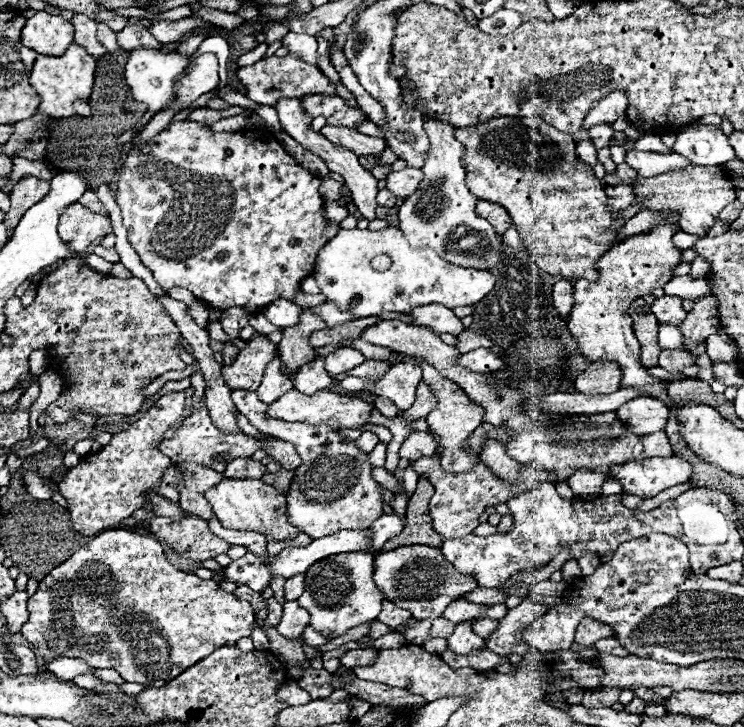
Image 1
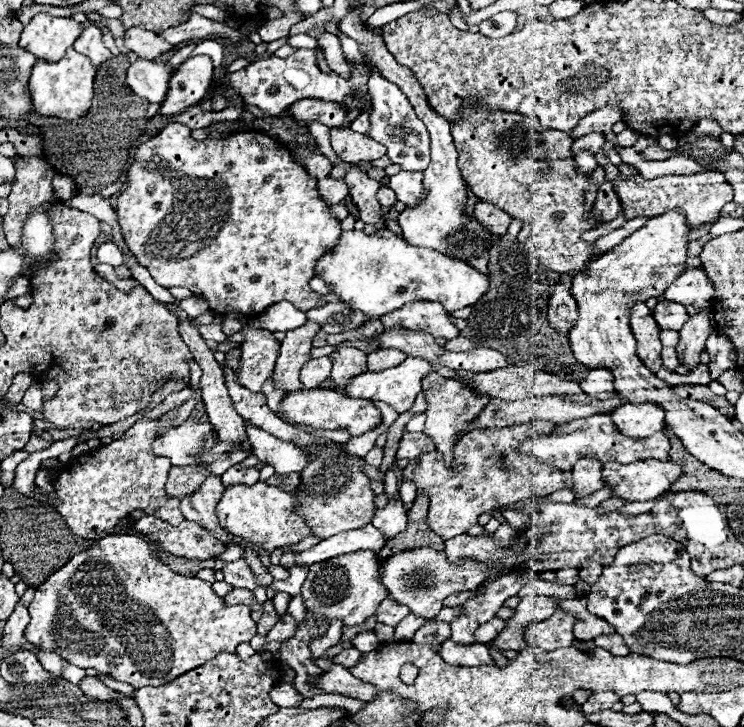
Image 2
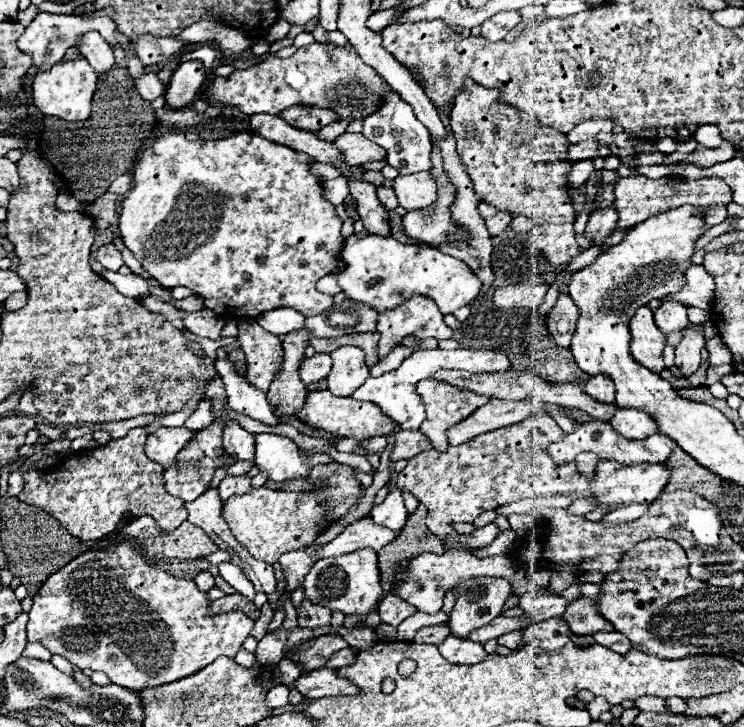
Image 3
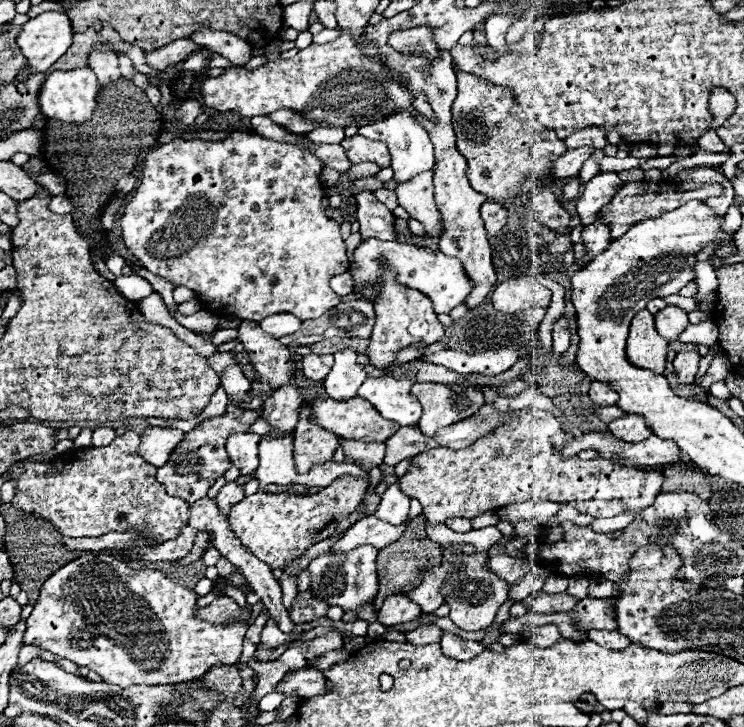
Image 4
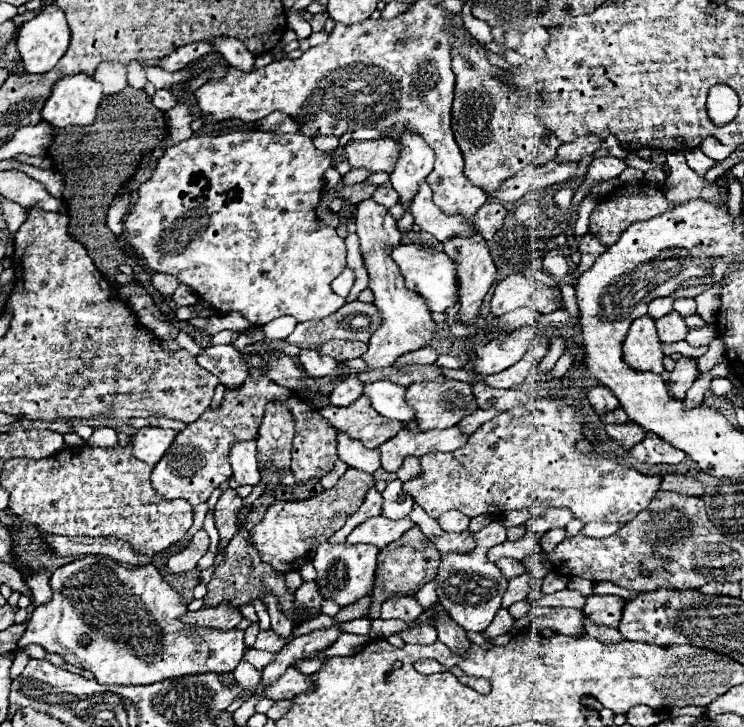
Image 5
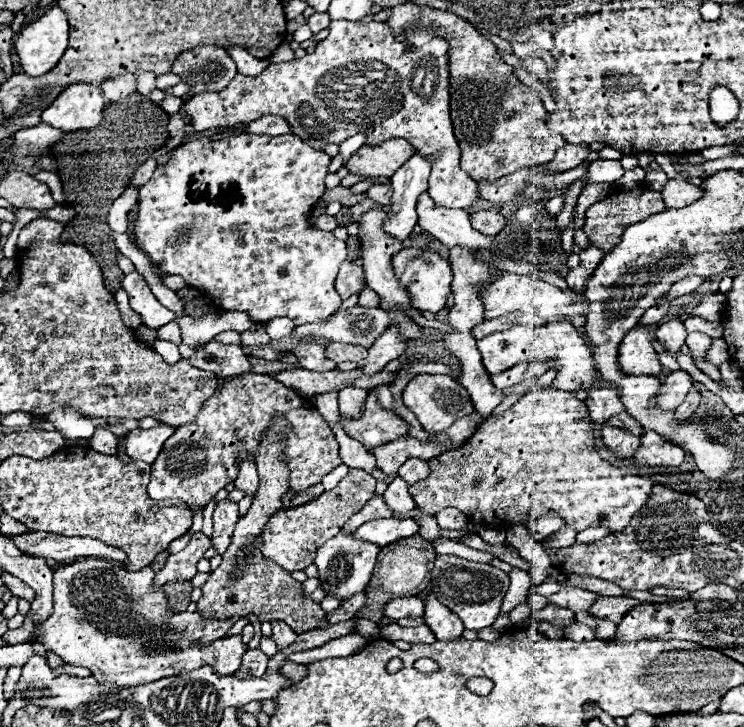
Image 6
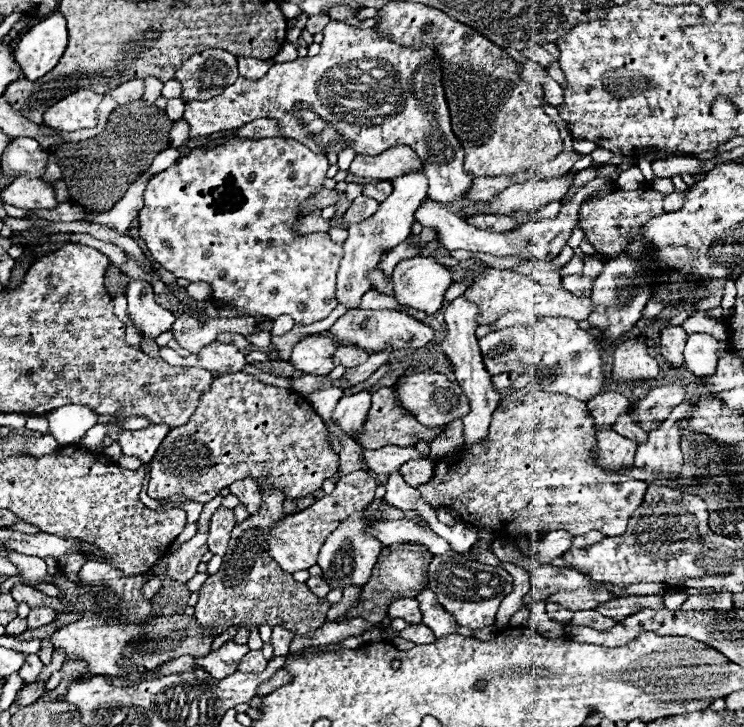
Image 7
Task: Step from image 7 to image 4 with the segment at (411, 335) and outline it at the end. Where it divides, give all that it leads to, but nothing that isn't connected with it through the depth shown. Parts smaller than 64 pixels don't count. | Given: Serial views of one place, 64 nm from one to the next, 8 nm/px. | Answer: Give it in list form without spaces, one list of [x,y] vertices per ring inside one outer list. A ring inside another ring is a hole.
[[[348,300],[338,304],[338,308],[326,312],[318,320],[302,322],[300,330],[280,338],[285,346],[296,342],[298,346],[312,346],[318,340],[330,338],[368,338],[372,334],[372,326],[376,322],[374,306],[368,300]]]

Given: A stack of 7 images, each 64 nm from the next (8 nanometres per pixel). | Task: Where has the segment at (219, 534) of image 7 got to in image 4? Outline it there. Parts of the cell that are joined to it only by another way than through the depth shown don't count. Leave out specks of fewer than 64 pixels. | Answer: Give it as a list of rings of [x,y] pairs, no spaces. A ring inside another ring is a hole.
[[[234,482],[224,484],[222,490],[220,490],[218,496],[216,496],[216,504],[218,504],[220,512],[222,512],[226,518],[228,518],[228,514],[230,514],[230,508],[232,508],[238,500],[244,500],[244,490],[242,490],[242,486],[238,486],[238,484],[234,484]]]

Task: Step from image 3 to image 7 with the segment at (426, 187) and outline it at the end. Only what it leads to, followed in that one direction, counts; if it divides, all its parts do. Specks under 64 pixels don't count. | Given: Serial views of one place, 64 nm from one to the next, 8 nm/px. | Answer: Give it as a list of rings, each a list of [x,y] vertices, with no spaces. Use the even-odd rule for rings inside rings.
[[[594,178],[590,182],[586,182],[582,188],[578,188],[576,192],[570,192],[562,198],[562,206],[560,206],[560,214],[554,218],[546,218],[546,220],[534,220],[534,222],[526,222],[516,230],[510,232],[490,232],[490,230],[478,230],[470,224],[466,224],[466,220],[458,218],[450,208],[440,206],[436,202],[424,202],[418,212],[416,212],[416,220],[422,226],[428,228],[436,228],[438,230],[438,240],[444,248],[448,250],[470,250],[470,252],[482,252],[482,254],[490,254],[490,256],[508,256],[508,258],[518,258],[518,260],[540,260],[540,262],[552,262],[566,246],[568,238],[572,236],[572,230],[578,222],[578,208],[580,202],[584,198],[588,198],[590,194],[604,190],[608,186],[612,186],[616,180],[614,178]]]

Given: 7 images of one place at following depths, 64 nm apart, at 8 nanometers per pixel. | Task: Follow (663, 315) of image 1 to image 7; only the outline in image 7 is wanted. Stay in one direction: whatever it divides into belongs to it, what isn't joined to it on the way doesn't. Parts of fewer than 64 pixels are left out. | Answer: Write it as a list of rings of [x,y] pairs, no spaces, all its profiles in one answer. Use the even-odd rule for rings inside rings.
[[[680,326],[662,330],[662,334],[660,334],[660,354],[670,368],[680,368],[684,364],[682,352],[684,352],[686,338],[688,338],[688,334]]]

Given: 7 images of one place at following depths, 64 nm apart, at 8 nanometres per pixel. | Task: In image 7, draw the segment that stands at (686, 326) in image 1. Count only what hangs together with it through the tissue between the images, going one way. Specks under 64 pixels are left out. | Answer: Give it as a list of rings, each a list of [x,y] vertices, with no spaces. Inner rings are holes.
[[[680,380],[660,388],[652,388],[648,396],[630,410],[630,416],[649,433],[658,428],[658,422],[664,422],[670,416],[670,412],[686,398],[686,394],[686,384]]]

